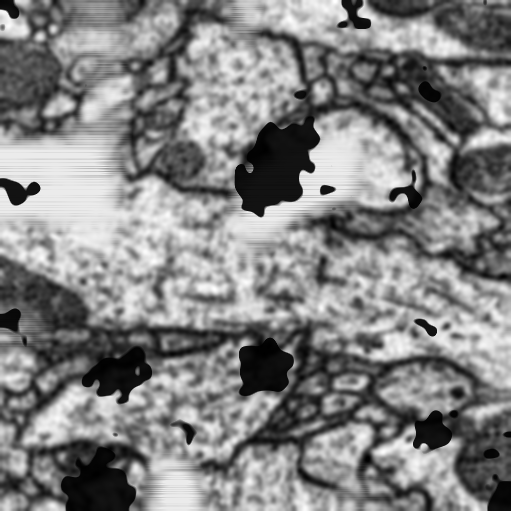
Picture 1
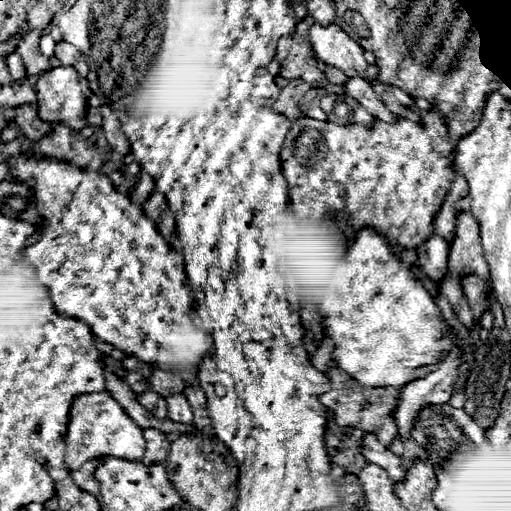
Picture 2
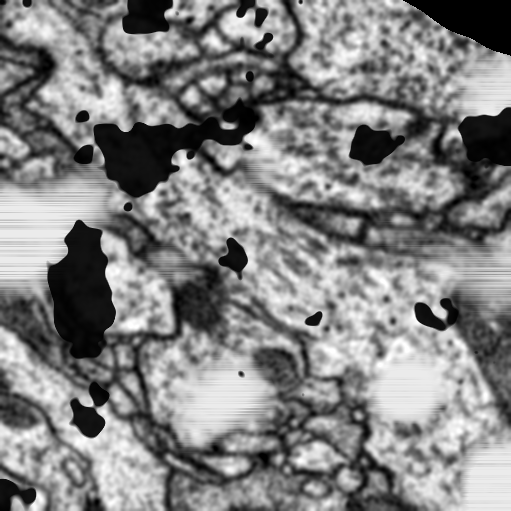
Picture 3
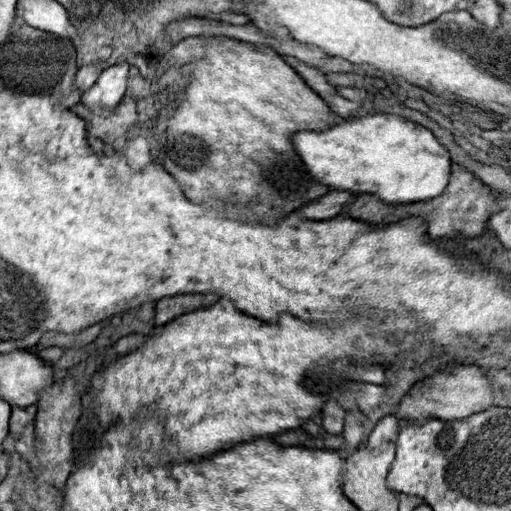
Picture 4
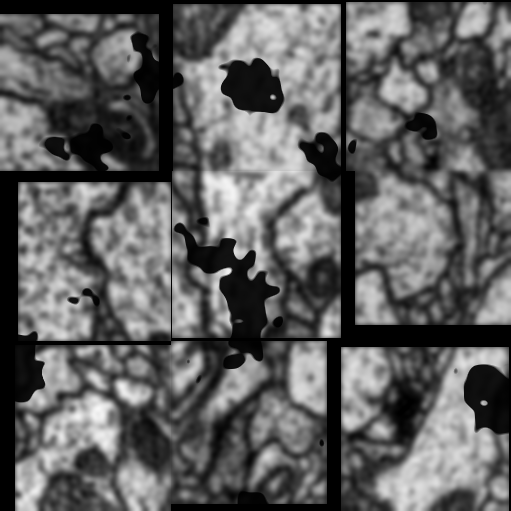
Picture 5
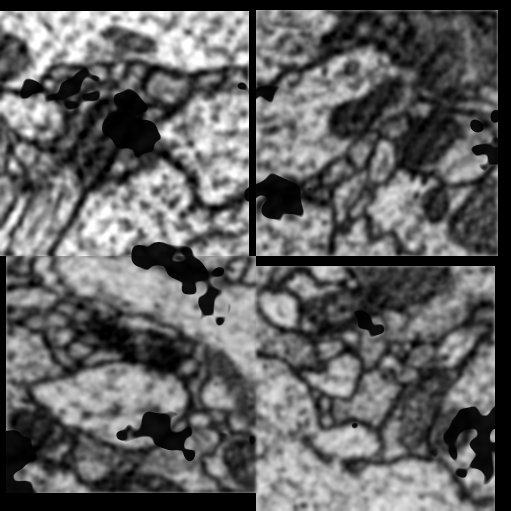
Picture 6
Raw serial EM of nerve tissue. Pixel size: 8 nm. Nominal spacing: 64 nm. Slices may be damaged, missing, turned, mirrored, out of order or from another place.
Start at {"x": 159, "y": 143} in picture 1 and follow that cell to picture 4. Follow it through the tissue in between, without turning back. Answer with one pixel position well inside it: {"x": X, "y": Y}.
{"x": 146, "y": 109}

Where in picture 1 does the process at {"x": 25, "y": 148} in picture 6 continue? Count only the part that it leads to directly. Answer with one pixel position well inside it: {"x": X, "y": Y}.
{"x": 25, "y": 403}

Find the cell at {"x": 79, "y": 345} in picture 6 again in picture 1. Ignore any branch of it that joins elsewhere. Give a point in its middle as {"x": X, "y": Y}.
{"x": 322, "y": 92}

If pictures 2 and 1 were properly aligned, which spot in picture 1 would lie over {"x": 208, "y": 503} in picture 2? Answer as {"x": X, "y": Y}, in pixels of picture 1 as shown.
{"x": 463, "y": 397}

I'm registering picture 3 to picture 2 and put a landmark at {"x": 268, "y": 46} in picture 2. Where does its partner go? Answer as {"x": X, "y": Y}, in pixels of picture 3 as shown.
{"x": 379, "y": 425}

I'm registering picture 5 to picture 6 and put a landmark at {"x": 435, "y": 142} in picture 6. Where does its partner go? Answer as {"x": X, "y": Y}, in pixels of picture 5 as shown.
{"x": 150, "y": 457}

